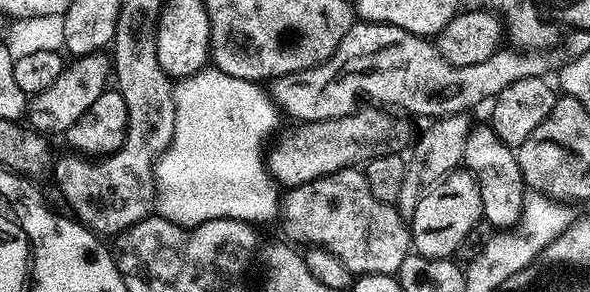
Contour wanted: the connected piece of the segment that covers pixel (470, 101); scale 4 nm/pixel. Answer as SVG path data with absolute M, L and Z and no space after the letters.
M368 21L365 23L356 23L348 31L348 35L344 35L344 39L340 39L340 47L336 47L336 51L326 60L324 63L320 63L316 67L311 69L305 69L299 73L289 73L283 77L275 77L273 81L268 85L268 96L275 106L283 114L286 113L290 117L295 117L293 120L298 123L305 123L307 121L327 121L328 119L336 119L337 117L343 117L349 113L354 112L359 108L362 96L371 97L371 102L381 103L383 106L391 107L390 105L399 105L402 109L407 109L410 113L415 113L418 117L430 117L426 119L437 119L439 117L451 117L457 113L466 113L477 107L481 101L489 102L491 99L500 95L500 91L504 91L504 87L512 87L512 83L517 83L519 79L525 77L546 77L549 74L550 61L545 52L542 51L519 51L513 47L499 47L495 53L488 59L484 59L484 63L472 63L472 67L456 67L452 63L448 63L442 56L439 55L437 48L427 38L417 37L415 33L409 33L406 29L401 29L395 25L382 25L378 21Z

